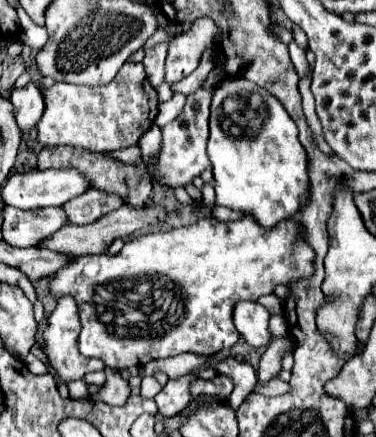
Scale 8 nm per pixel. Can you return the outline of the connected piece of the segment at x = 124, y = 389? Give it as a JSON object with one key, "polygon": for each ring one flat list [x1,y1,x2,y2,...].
{"polygon":[[104,369,106,373,106,383,100,387,98,393,90,395,88,399,94,402,108,403,108,405,124,405,124,401,130,397,130,387,128,383,120,377,116,369]]}

